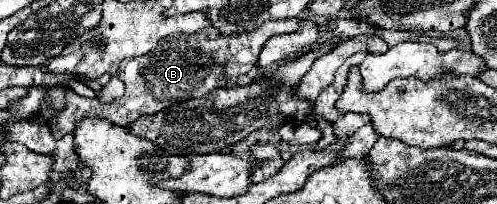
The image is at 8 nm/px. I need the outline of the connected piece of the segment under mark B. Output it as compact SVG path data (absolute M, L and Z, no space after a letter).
M282 19L282 21L268 21L262 27L240 33L240 35L220 35L216 29L204 29L202 33L178 33L162 39L158 47L142 57L124 59L120 63L118 75L128 75L128 89L122 97L108 103L106 107L96 107L96 99L86 99L76 95L74 91L68 93L68 105L66 109L52 119L50 131L56 139L64 137L66 133L72 133L76 123L86 117L98 117L108 119L120 127L130 127L138 117L158 113L160 109L166 109L178 101L204 97L216 87L222 87L224 83L236 85L240 75L246 75L256 63L260 55L260 47L274 37L284 33L294 33L302 25L302 19Z

